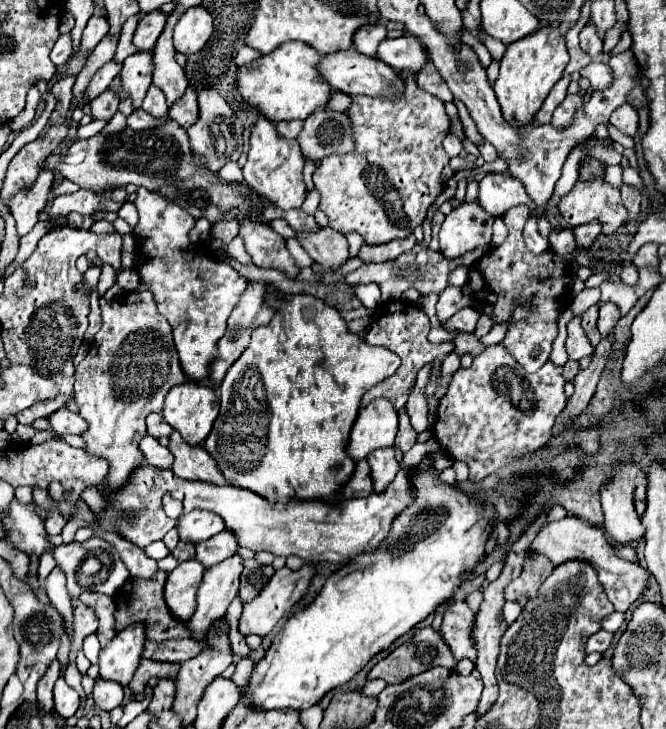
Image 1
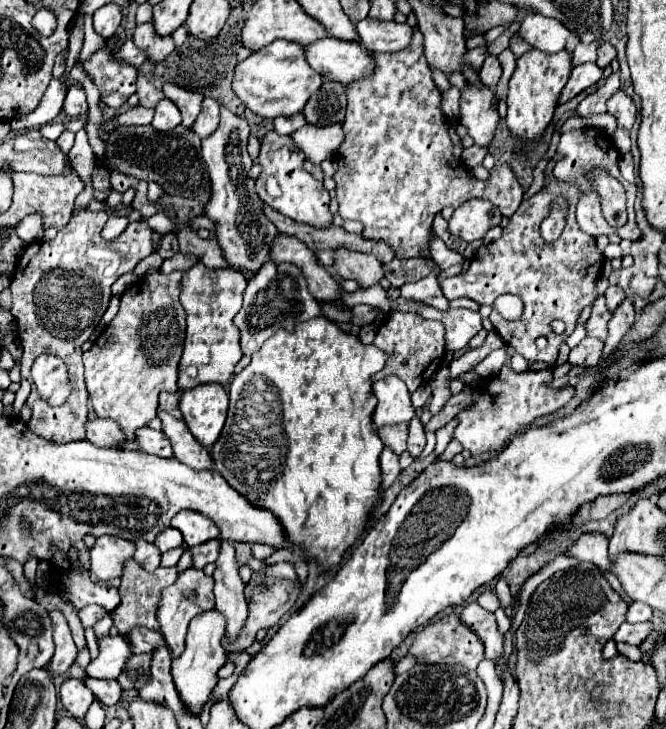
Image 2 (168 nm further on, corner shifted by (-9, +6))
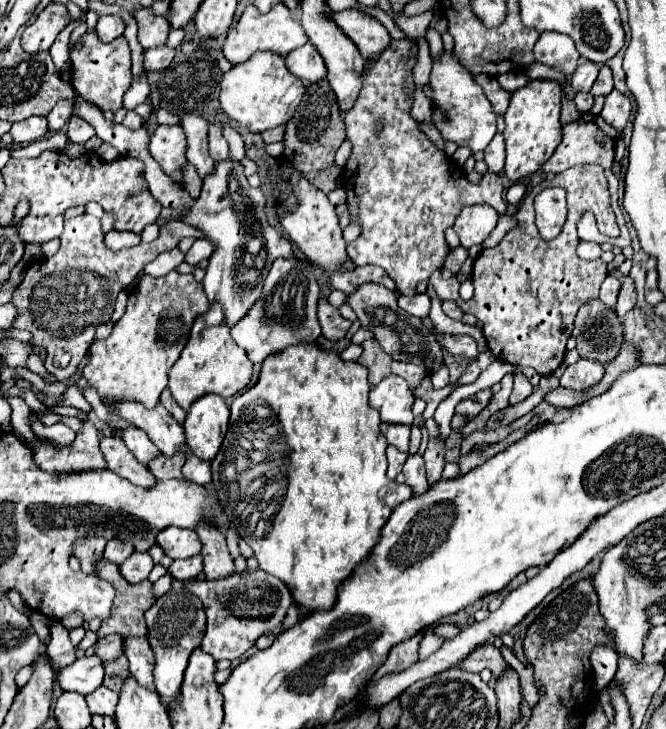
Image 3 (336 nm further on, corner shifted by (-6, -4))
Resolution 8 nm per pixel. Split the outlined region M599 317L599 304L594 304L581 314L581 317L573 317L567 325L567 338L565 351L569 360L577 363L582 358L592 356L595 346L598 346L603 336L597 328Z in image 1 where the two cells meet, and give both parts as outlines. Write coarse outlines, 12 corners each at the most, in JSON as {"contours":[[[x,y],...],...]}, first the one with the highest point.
{"contours":[[[599,304],[581,314],[581,327],[592,347],[603,336],[597,328]],[[581,317],[567,325],[565,351],[577,363],[595,347],[581,327]]]}

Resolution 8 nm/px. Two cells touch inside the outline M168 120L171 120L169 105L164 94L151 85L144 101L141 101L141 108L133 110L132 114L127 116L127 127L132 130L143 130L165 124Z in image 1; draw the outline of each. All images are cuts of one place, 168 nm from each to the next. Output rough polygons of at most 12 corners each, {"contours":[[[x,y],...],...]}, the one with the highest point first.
{"contours":[[[151,85],[143,108],[153,119],[169,117],[163,92]],[[143,108],[127,116],[127,127],[143,130],[165,124],[170,117],[153,119]]]}

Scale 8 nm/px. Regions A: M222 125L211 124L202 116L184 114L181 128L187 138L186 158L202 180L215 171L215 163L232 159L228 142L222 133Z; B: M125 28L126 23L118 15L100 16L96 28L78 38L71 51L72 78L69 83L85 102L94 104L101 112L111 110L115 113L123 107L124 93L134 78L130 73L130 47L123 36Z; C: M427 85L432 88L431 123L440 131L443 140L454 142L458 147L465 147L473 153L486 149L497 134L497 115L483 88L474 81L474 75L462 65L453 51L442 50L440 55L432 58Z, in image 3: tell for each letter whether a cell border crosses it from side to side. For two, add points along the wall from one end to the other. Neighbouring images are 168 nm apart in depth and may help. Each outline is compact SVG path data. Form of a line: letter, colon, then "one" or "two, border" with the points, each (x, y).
A: two, border (209, 125), (208, 153), (214, 163)
B: two, border (95, 29), (95, 33), (103, 41), (109, 42), (119, 35), (122, 36)
C: one

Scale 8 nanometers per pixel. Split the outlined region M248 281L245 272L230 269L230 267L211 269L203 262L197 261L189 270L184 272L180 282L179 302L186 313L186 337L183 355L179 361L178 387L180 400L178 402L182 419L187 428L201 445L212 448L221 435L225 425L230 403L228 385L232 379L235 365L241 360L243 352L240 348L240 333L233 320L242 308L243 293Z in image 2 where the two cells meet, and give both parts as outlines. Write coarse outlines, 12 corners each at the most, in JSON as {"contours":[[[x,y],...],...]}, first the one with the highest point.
{"contours":[[[197,261],[179,302],[179,394],[228,385],[241,360],[233,320],[248,281]],[[222,384],[180,393],[182,419],[212,448],[230,403]]]}

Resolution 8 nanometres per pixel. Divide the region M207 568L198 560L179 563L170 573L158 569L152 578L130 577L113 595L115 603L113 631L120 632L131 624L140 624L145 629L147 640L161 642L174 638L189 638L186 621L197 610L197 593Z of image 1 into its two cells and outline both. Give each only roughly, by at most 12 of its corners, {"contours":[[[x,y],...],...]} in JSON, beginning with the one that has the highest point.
{"contours":[[[198,560],[168,573],[164,603],[175,620],[197,610],[207,568]],[[168,573],[130,577],[113,595],[113,631],[147,640],[191,637],[164,603]]]}

